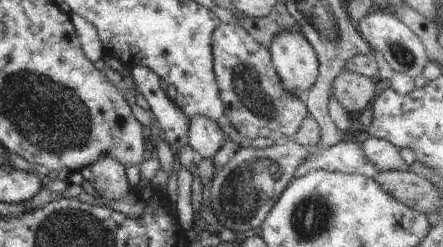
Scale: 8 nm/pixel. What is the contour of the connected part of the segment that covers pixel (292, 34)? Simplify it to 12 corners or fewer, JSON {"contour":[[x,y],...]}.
{"contour":[[295,29],[268,46],[284,89],[304,98],[318,77],[315,49]]}

